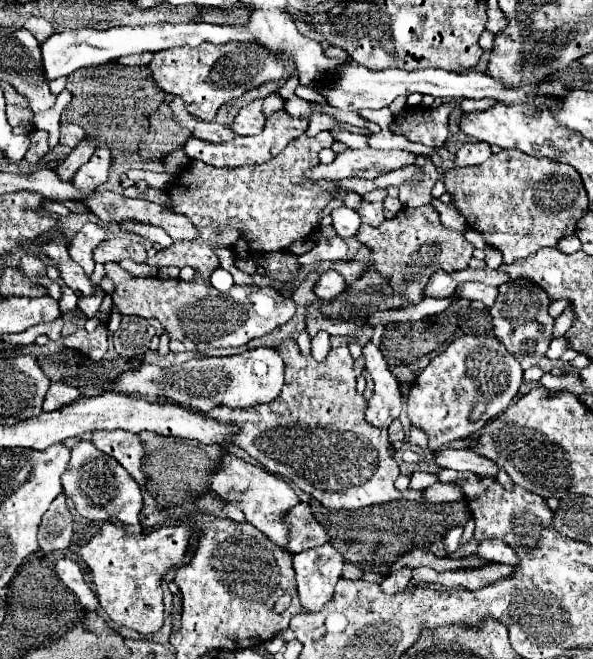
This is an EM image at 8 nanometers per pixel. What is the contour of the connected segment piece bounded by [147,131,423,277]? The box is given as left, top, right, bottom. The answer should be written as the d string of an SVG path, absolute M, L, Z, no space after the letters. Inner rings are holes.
M321 131L317 137L299 137L289 143L285 151L259 167L219 169L201 161L191 161L179 171L177 179L167 185L165 193L171 199L173 211L185 215L201 235L191 241L175 241L171 247L161 249L154 257L147 259L147 265L156 268L189 265L195 267L201 277L209 277L217 267L221 267L215 253L219 247L233 251L235 259L243 259L253 255L261 257L269 251L285 251L295 241L311 237L313 231L319 227L319 213L329 201L337 197L337 187L363 195L378 188L399 188L406 181L421 179L422 168L410 165L380 175L374 180L343 179L341 183L311 183L311 179L305 179L305 171L319 165L319 151L323 147L331 147L333 143L335 137L329 131ZM233 225L245 225L247 229L239 229Z

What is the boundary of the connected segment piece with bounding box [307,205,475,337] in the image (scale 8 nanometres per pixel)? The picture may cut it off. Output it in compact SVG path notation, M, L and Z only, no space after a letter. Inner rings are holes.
M433 205L403 207L393 219L385 219L379 227L361 225L355 239L371 249L371 267L335 301L317 299L309 307L307 331L311 337L321 329L329 335L357 335L359 329L367 325L367 313L395 309L403 303L419 303L425 293L425 283L433 271L457 271L469 267L469 259L475 249L463 235L441 225L439 213ZM375 273L385 279L375 279Z

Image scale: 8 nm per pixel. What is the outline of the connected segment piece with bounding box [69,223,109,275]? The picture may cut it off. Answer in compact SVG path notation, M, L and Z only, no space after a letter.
M85 223L75 237L71 239L69 245L69 255L75 263L79 263L83 267L83 271L87 275L93 273L95 269L95 261L93 261L93 251L95 247L107 239L107 227L105 225L97 225L97 223Z

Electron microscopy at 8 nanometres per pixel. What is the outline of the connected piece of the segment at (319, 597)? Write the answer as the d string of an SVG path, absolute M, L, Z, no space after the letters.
M331 543L293 555L299 599L305 611L317 613L333 601L333 587L341 579L343 555Z

